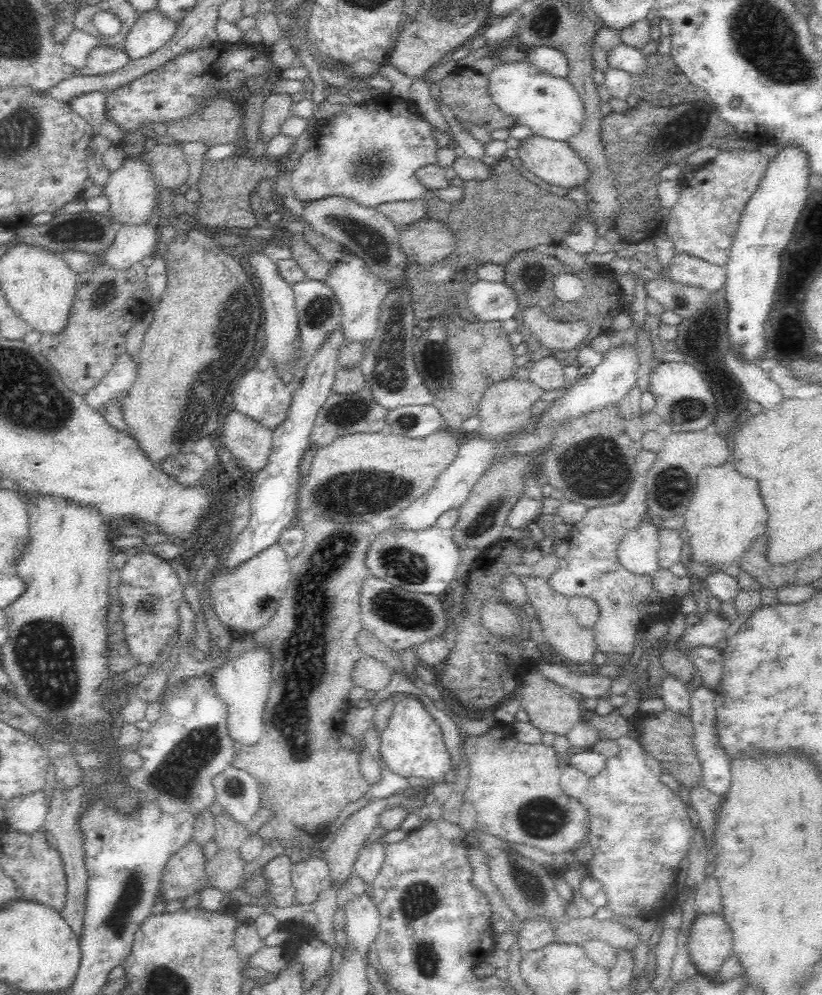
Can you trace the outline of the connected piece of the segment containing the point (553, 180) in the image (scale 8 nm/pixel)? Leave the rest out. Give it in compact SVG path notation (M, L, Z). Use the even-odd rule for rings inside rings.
M532 135L520 141L517 149L517 161L522 168L550 185L583 188L588 178L586 163L580 161L567 141Z

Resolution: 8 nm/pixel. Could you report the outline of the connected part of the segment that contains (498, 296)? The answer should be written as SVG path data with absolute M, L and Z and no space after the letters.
M477 280L466 296L467 306L479 322L508 320L516 312L516 295L504 282Z

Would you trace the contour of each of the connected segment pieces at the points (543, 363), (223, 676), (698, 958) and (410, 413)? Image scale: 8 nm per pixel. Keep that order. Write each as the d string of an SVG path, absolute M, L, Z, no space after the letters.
M548 356L532 363L526 370L529 380L534 382L542 392L552 392L564 388L568 384L562 368L564 365L556 358Z
M255 649L211 672L215 694L227 709L227 734L241 747L255 746L264 734L263 712L272 682L269 662L266 649Z
M697 914L686 936L691 967L711 979L733 954L730 927L721 915Z
M434 405L400 406L387 410L385 416L385 432L396 437L422 439L443 426L441 414Z

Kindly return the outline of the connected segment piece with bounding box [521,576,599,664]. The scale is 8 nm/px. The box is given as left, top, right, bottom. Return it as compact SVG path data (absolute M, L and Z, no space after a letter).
M524 576L521 579L526 591L528 591L528 602L533 604L537 613L536 618L540 619L545 642L550 644L554 652L562 655L564 660L580 664L595 663L595 655L599 651L597 650L593 629L585 628L577 622L569 609L567 597L552 590L544 577Z

